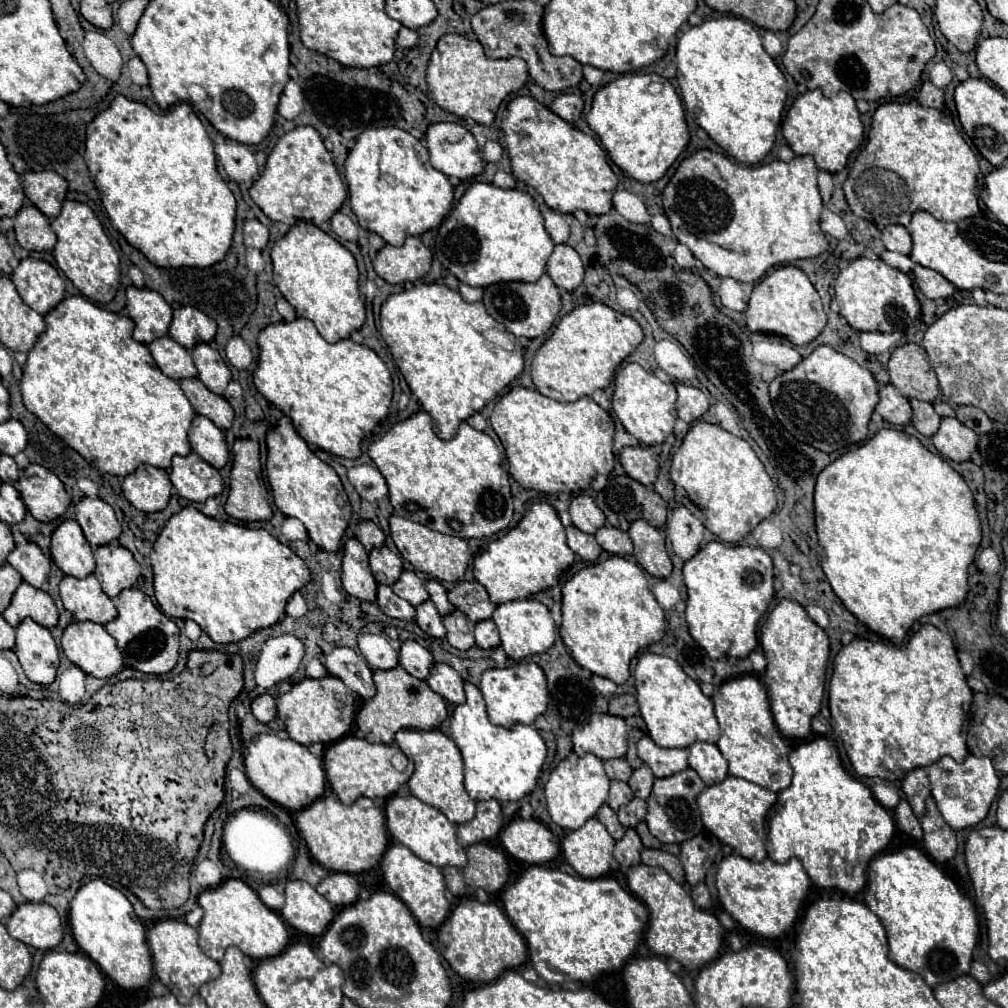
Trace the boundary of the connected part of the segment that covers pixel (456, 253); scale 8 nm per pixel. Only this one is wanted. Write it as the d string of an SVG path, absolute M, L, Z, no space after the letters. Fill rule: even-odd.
M474 182L460 198L452 214L442 222L436 236L436 258L442 266L468 286L486 288L498 282L536 282L546 272L546 262L554 250L554 242L544 228L544 218L534 198L522 190L504 190L494 184Z

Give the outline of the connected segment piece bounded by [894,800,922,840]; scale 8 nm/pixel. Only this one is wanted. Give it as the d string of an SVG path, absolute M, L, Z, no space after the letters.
M900 800L900 804L898 804L896 810L894 810L894 818L896 818L898 828L900 828L902 832L906 832L908 836L912 836L914 840L922 840L920 822L918 822L918 818L912 814L910 804L908 804L906 800Z

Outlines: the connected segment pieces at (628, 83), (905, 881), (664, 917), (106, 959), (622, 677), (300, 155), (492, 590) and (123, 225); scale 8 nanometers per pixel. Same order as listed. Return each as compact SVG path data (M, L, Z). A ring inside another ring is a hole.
M624 74L602 86L586 116L612 162L638 182L656 182L684 152L690 132L674 86L658 74Z
M904 848L894 854L878 854L868 866L868 888L864 894L868 908L880 918L888 934L890 960L920 974L930 988L968 974L972 952L978 940L978 920L972 902L960 894L956 884L920 848Z
M638 864L628 870L626 883L630 892L638 896L650 910L646 942L654 954L674 958L688 970L700 970L704 964L710 964L718 958L724 932L722 924L714 914L698 908L684 890L684 886L674 882L666 874L666 870L662 870L660 866L652 868L646 864Z
M90 880L72 898L70 926L78 946L122 988L142 988L148 984L152 978L152 956L146 944L146 932L122 892L102 880Z
M610 556L604 562L582 568L562 588L560 636L576 664L596 676L624 684L630 676L632 658L642 648L660 642L664 632L664 610L648 588L646 572L622 556Z
M298 126L278 140L266 160L264 174L250 188L250 198L272 222L294 226L298 220L310 220L320 226L344 204L346 186L320 134L312 126Z
M538 502L532 504L526 516L504 538L492 540L474 558L474 576L486 588L490 602L506 604L512 600L530 598L560 582L560 574L574 562L574 552L566 544L564 526L556 510Z
M116 96L112 106L88 124L84 158L112 226L154 266L208 268L224 260L236 226L236 198L216 170L212 140L202 120L186 102L168 114L156 114L146 104Z

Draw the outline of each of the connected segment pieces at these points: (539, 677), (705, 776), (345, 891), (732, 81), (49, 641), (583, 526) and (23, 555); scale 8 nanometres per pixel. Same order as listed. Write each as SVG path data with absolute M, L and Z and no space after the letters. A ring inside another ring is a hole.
M534 662L518 664L512 668L492 668L482 674L480 692L486 700L488 718L492 724L502 728L512 728L514 724L532 724L536 716L546 712L548 688L542 668Z
M694 742L688 752L688 766L698 772L704 784L718 784L726 778L726 760L716 748L716 744Z
M334 872L334 874L326 876L316 886L316 890L324 898L330 898L330 904L336 908L350 906L358 900L358 882L354 876L350 876L346 872Z
M720 16L708 20L700 26L688 28L676 45L676 66L678 66L678 84L682 100L688 110L700 108L702 114L696 114L696 122L700 128L708 132L708 136L734 160L740 164L758 164L772 150L776 130L782 120L784 102L788 96L786 80L780 68L772 58L782 54L782 44L775 32L766 30L762 40L750 22L736 16Z
M26 618L16 628L14 648L26 676L34 684L52 684L60 664L58 646L48 628Z
M584 494L576 496L570 502L570 516L572 516L572 524L584 534L596 534L596 530L606 524L606 516L602 514L602 510L594 504L590 496Z
M36 544L16 546L8 554L6 562L14 566L22 574L22 578L34 588L42 588L44 580L50 574L50 560L42 554L42 550Z

